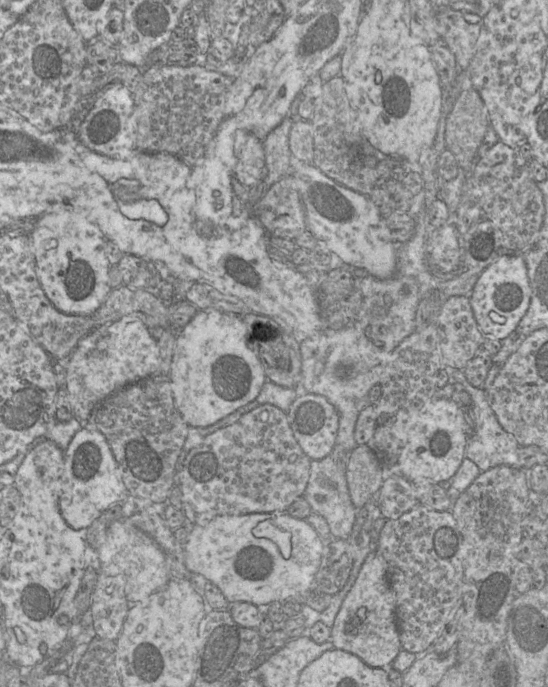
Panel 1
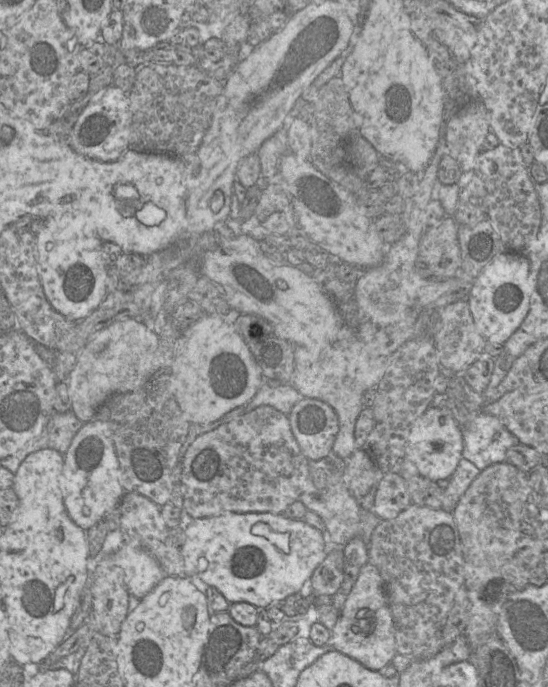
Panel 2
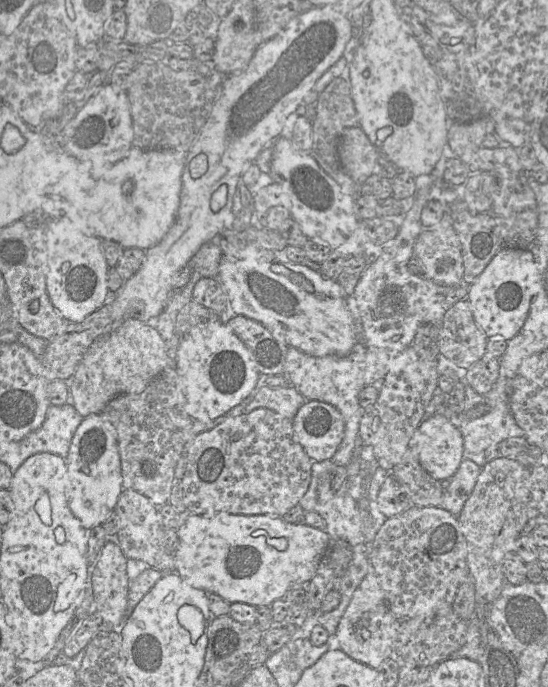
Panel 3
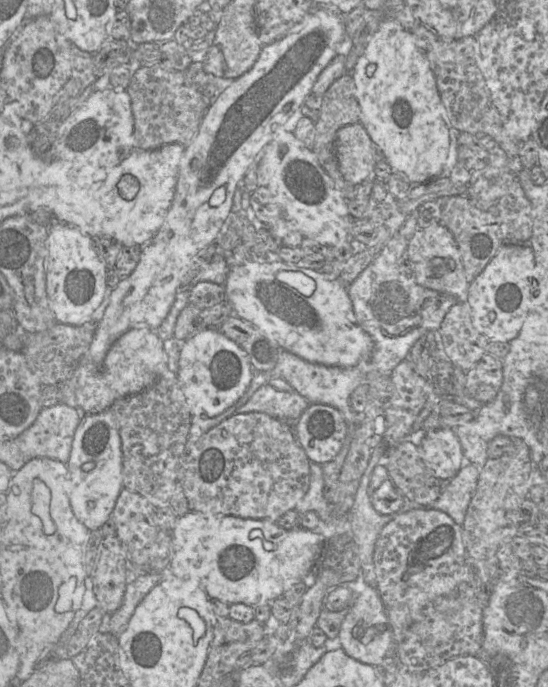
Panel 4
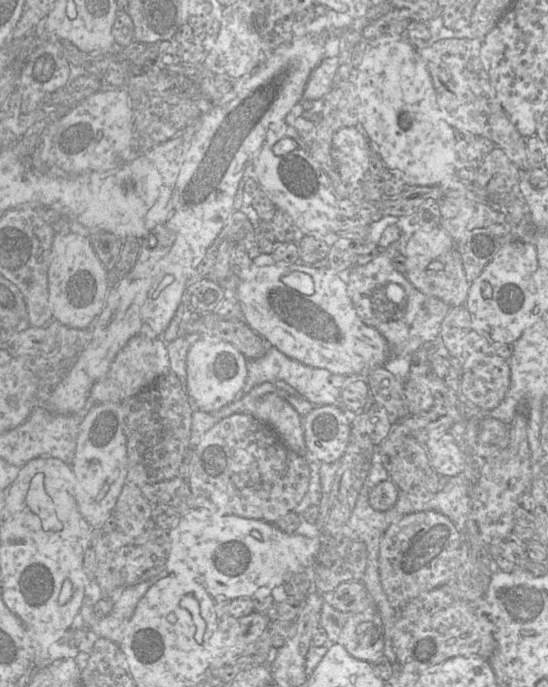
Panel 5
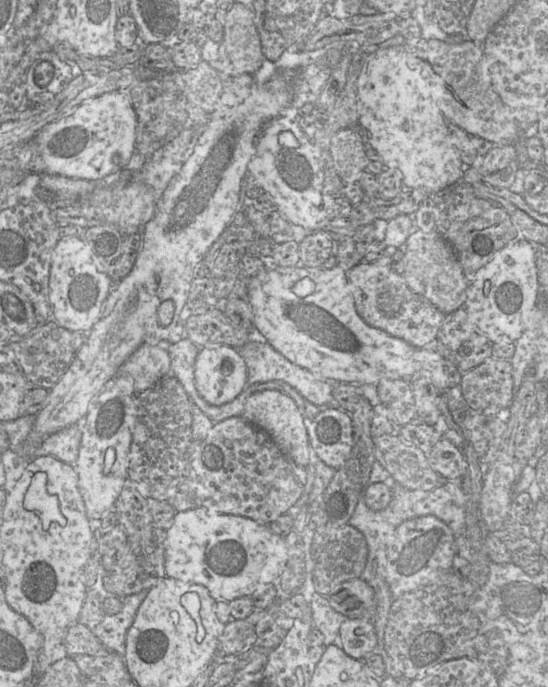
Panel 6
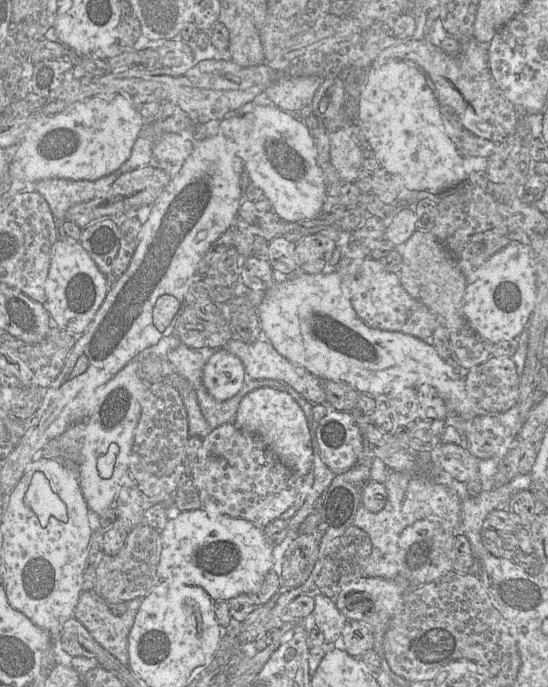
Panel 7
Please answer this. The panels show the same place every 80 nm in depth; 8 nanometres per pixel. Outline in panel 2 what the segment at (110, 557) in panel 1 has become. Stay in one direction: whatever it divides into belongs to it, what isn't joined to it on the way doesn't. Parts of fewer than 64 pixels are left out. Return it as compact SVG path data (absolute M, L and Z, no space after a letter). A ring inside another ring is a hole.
M124 545L111 557L125 573L125 585L129 595L143 598L165 576L157 560L146 550Z

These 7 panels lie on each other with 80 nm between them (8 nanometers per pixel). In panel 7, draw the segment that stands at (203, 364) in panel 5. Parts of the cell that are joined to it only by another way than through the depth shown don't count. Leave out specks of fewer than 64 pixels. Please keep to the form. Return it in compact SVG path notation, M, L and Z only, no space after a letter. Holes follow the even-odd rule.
M225 348L214 351L203 368L203 385L212 398L225 401L243 387L247 374L241 360Z

